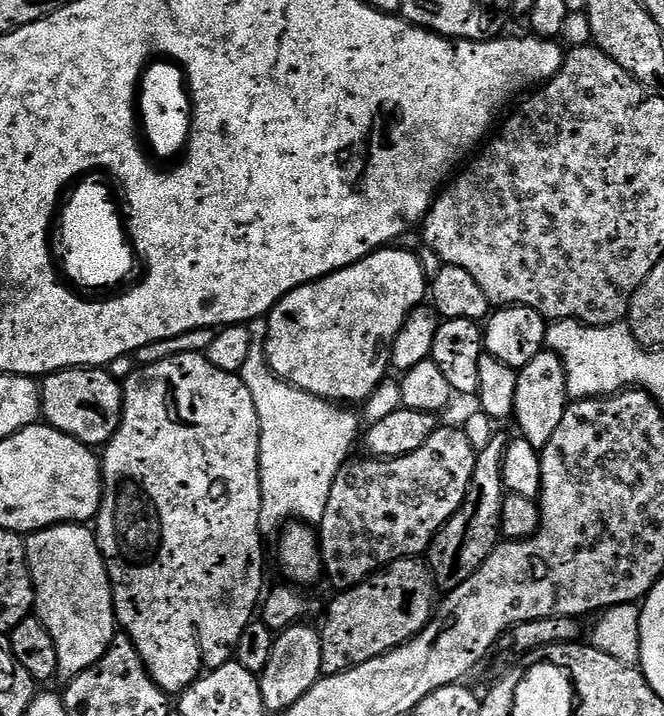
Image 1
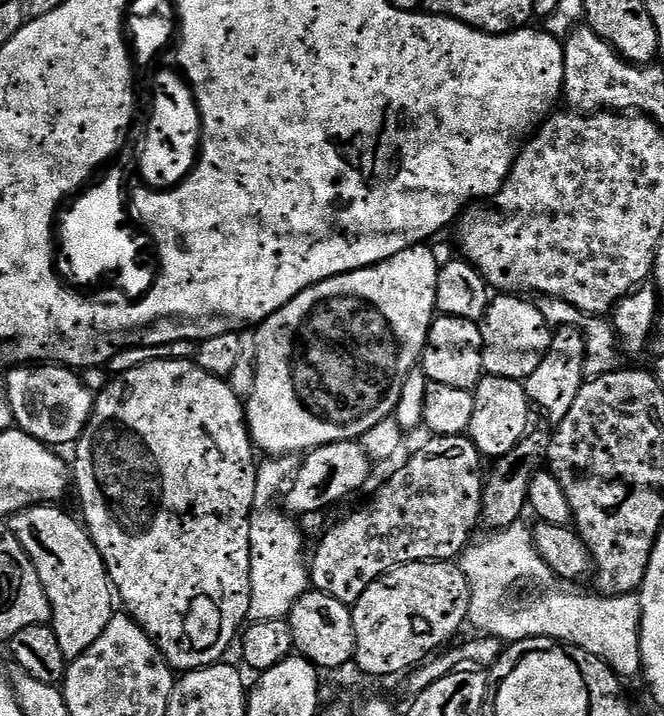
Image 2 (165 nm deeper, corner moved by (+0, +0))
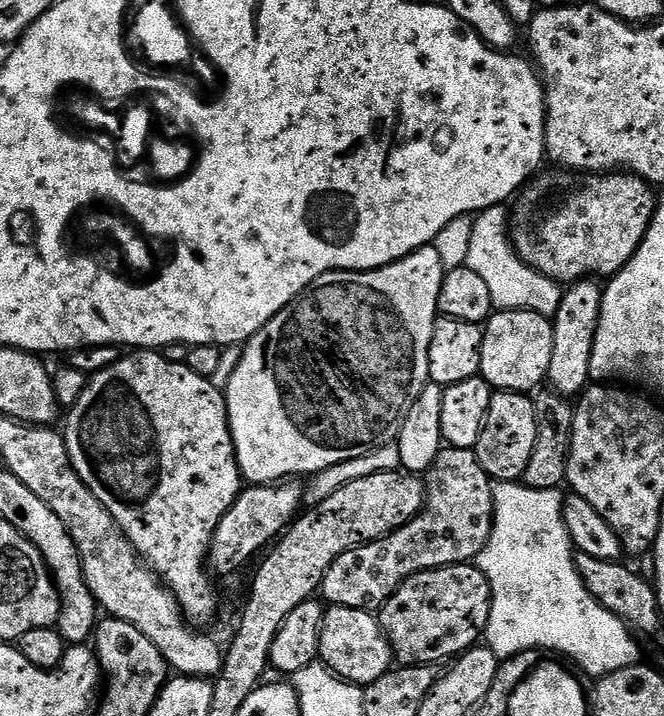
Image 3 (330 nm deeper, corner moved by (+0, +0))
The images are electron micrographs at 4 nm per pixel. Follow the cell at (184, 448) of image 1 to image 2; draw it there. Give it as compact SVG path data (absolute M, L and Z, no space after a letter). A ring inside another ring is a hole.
M191 359L148 361L109 379L108 385L95 397L88 425L76 441L74 451L74 492L80 495L80 508L84 511L82 523L88 529L98 554L102 554L108 579L118 593L119 603L121 600L127 614L148 632L157 650L173 669L181 673L193 672L196 668L208 668L223 661L224 651L231 644L233 647L238 633L245 627L250 610L250 518L256 493L258 460L252 457L254 445L252 435L248 433L246 408L241 397L227 379L202 370Z

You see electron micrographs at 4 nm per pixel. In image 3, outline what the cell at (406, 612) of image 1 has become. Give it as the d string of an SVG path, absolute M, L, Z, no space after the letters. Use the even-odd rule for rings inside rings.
M469 562L414 574L379 609L378 619L397 665L436 666L439 660L451 661L467 652L485 635L491 609L490 582Z

